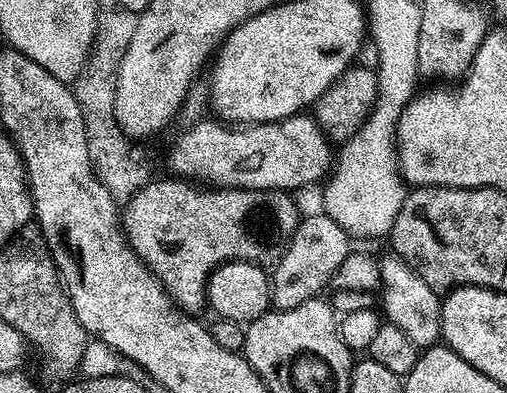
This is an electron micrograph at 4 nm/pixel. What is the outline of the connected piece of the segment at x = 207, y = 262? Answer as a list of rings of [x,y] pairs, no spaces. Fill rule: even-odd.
[[[186,178],[173,179],[146,183],[125,201],[122,225],[130,247],[149,264],[150,271],[167,288],[170,299],[194,314],[201,304],[207,303],[206,282],[211,272],[222,264],[246,261],[246,252],[254,252],[254,248],[246,244],[242,216],[234,216],[234,212],[246,208],[246,200],[226,196],[226,187],[199,186]]]

